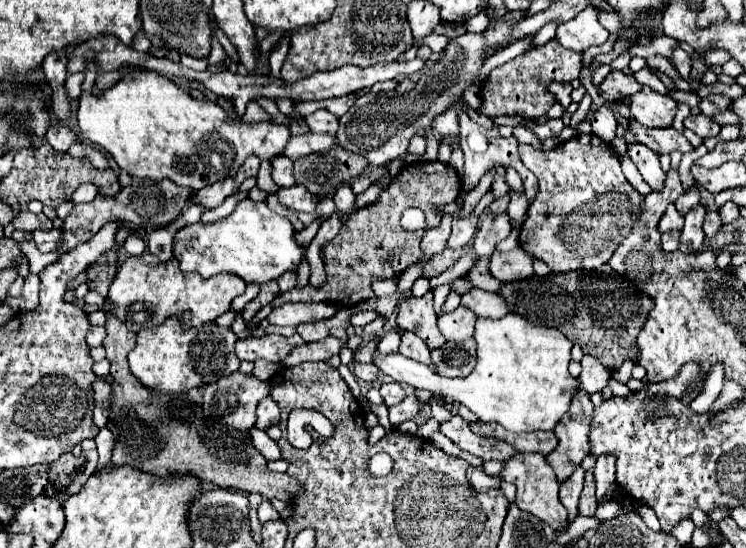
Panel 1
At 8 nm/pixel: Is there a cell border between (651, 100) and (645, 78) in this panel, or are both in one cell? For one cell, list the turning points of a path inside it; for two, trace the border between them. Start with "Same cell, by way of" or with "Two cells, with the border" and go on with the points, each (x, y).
Two cells, with the border (643, 86), (648, 86), (650, 87), (650, 89), (654, 89), (654, 91), (662, 93), (662, 95), (669, 94)

